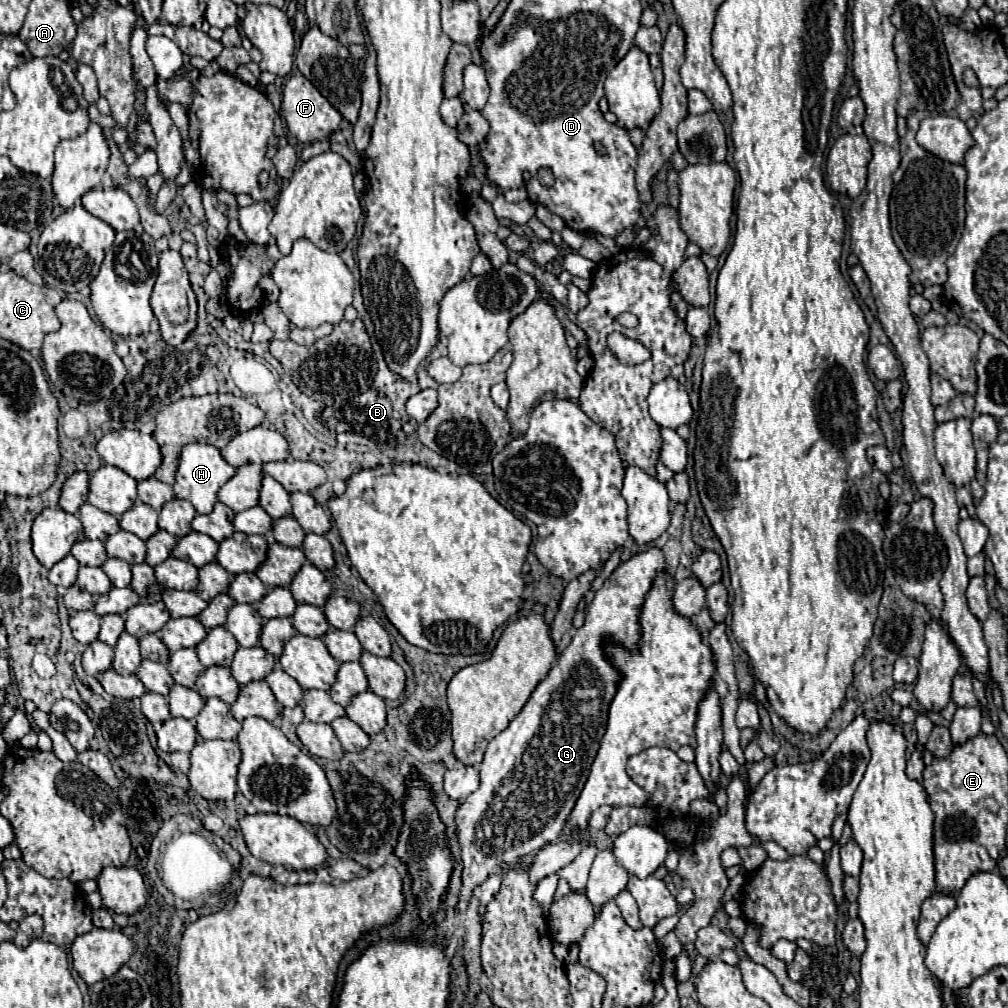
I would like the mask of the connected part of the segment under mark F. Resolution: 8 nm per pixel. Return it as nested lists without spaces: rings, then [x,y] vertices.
[[[295,72],[283,86],[283,118],[289,132],[301,142],[327,140],[343,122],[343,116],[337,112],[337,108],[333,108],[331,102],[301,72]]]

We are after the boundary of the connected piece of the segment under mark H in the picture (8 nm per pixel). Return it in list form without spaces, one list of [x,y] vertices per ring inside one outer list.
[[[203,442],[187,444],[187,446],[183,446],[183,452],[179,456],[179,470],[177,470],[177,478],[173,484],[175,496],[189,500],[199,514],[209,514],[213,510],[213,506],[217,504],[217,492],[229,478],[235,476],[235,472],[237,470],[223,460],[221,452],[215,446],[203,444]]]

